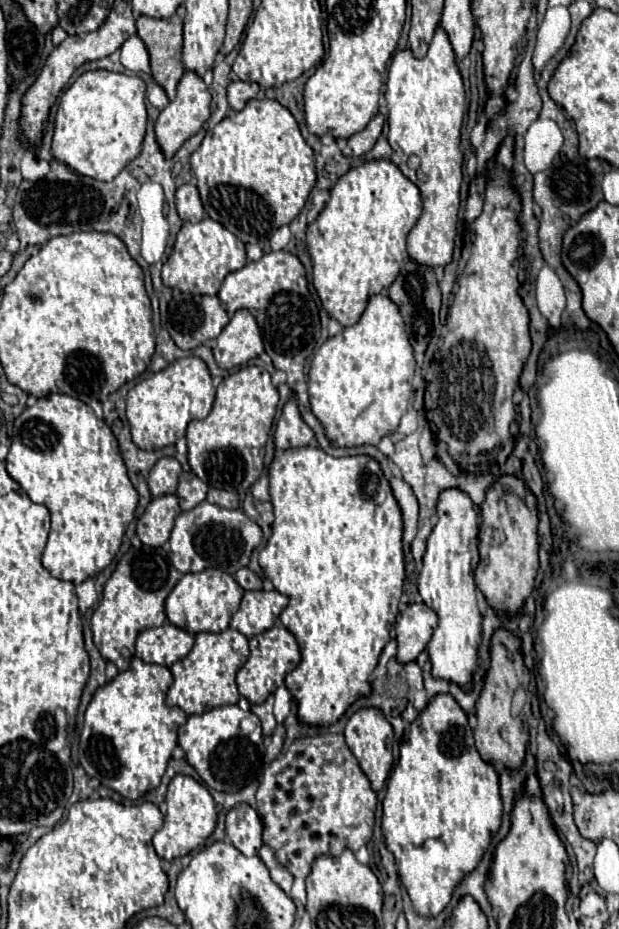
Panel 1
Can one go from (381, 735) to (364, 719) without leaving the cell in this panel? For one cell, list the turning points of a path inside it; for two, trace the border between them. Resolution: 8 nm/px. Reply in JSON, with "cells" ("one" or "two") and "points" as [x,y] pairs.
{"cells":"one","points":[[375,725]]}

